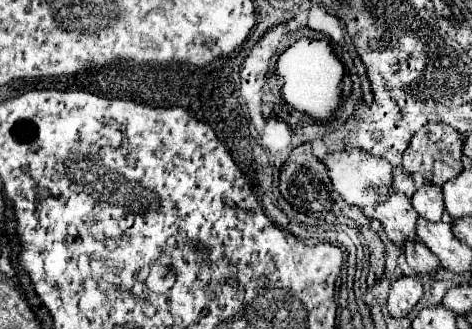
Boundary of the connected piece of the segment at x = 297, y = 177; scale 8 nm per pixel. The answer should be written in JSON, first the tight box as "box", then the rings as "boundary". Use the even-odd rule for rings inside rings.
{"box":[279,143,385,287],"boundary":[[[303,143],[303,145],[299,145],[297,149],[291,151],[291,157],[289,157],[289,161],[283,165],[281,175],[279,175],[279,189],[281,189],[281,195],[283,195],[283,197],[293,205],[293,209],[299,211],[299,213],[305,213],[305,215],[315,217],[315,219],[325,219],[325,217],[329,217],[329,215],[331,215],[331,217],[343,215],[343,217],[353,219],[355,225],[357,225],[357,229],[359,229],[361,235],[365,237],[365,241],[367,241],[367,245],[369,245],[369,251],[371,251],[371,255],[369,255],[367,285],[373,287],[373,285],[383,277],[383,273],[385,273],[385,267],[383,267],[383,263],[385,263],[385,261],[383,261],[385,245],[383,245],[383,241],[381,241],[379,235],[371,229],[371,223],[369,223],[369,219],[363,215],[363,211],[361,211],[359,207],[355,207],[355,205],[347,205],[347,203],[343,201],[343,197],[339,197],[339,193],[335,193],[335,189],[333,189],[333,185],[331,185],[331,177],[329,177],[329,173],[327,173],[327,167],[311,153],[311,145],[309,145],[309,143]]]}

